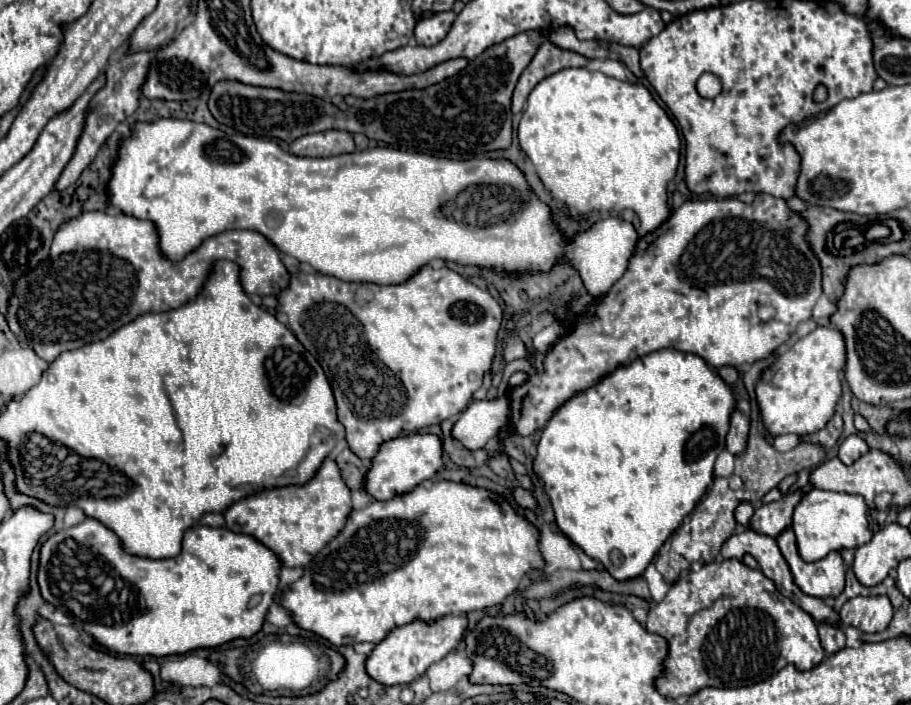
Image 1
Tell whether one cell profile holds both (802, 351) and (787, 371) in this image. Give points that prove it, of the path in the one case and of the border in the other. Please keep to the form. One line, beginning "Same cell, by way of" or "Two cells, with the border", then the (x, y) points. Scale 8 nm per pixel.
Same cell, by way of (787, 367)

